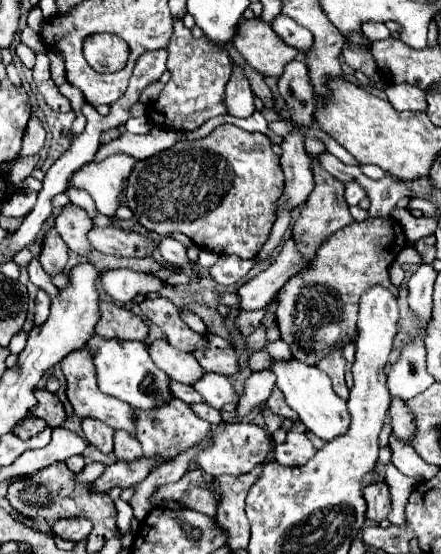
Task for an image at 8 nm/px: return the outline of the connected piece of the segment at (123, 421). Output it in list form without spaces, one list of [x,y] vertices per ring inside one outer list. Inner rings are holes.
[[[76,350],[70,356],[66,356],[66,360],[62,360],[62,372],[68,380],[68,400],[80,418],[96,418],[96,420],[102,420],[104,424],[112,426],[114,430],[126,430],[126,432],[130,432],[130,436],[134,436],[134,412],[132,412],[132,408],[128,404],[120,402],[118,398],[104,394],[98,388],[94,364],[92,364],[92,358],[88,356],[88,352]]]

